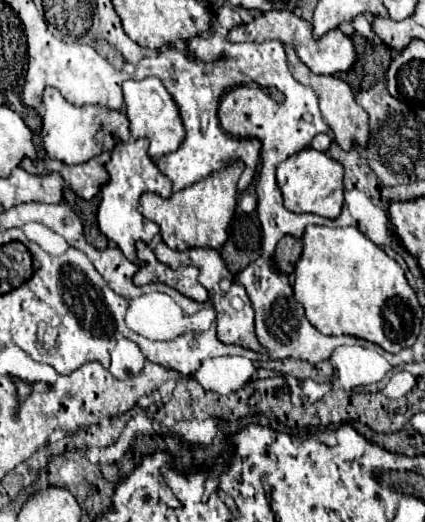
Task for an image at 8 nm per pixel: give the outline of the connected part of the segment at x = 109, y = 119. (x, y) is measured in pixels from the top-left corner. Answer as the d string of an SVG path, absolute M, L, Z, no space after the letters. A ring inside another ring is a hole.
M46 88L44 106L46 106L46 114L44 114L44 126L40 132L42 146L50 158L62 160L64 164L84 164L86 160L100 156L108 146L108 142L116 144L114 134L120 134L120 140L128 140L130 136L128 120L124 114L108 112L106 108L74 108L70 102L62 98L62 94L56 88ZM98 130L110 132L108 136L112 136L108 138L108 142L104 142L104 146L98 146L94 140Z

